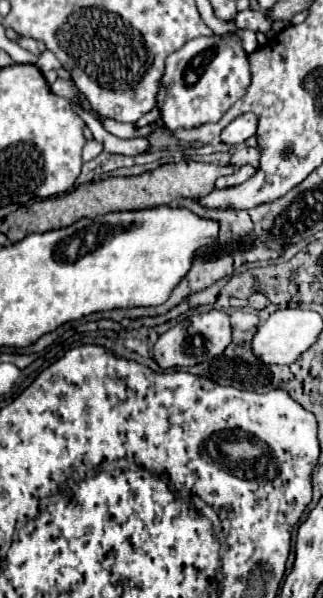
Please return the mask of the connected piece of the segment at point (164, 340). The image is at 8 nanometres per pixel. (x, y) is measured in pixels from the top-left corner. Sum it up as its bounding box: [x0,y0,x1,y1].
[153,310,231,368]

